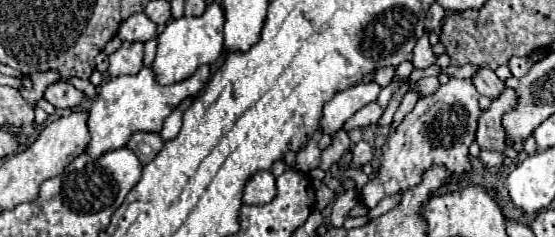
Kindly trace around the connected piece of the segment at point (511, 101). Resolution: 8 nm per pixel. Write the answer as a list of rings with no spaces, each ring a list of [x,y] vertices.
[[[507,89],[499,95],[499,99],[493,101],[489,111],[483,111],[481,123],[477,129],[477,143],[483,151],[507,151],[511,147],[511,139],[507,135],[507,129],[503,127],[503,117],[513,111],[517,105],[517,93],[513,89]]]

